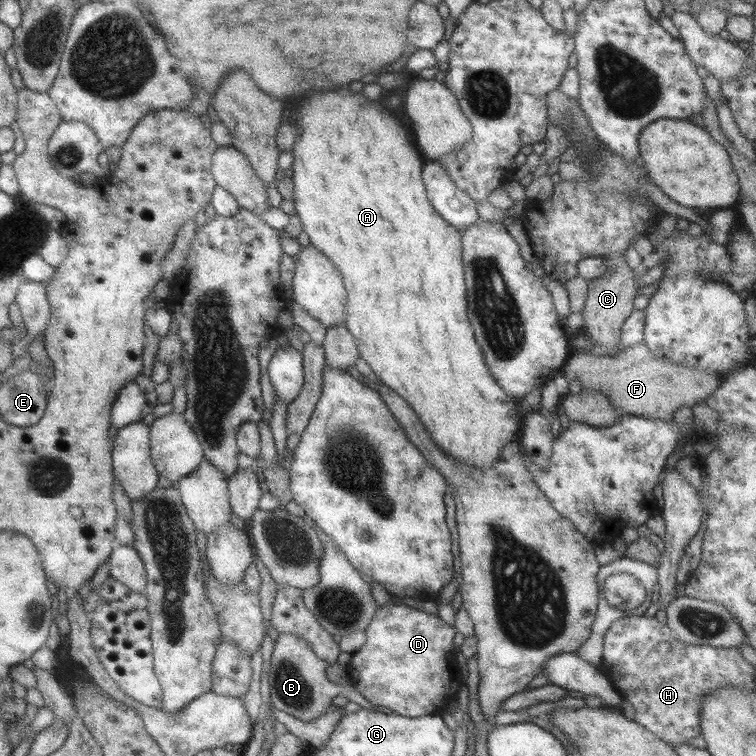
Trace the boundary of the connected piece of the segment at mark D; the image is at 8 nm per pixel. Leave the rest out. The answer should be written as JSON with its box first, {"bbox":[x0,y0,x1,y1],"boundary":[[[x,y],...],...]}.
{"bbox":[345,602,461,718],"boundary":[[[389,602],[377,606],[363,631],[365,643],[350,653],[345,667],[348,681],[363,698],[407,718],[432,715],[453,706],[454,686],[461,679],[453,650],[453,626],[436,614]]]}

